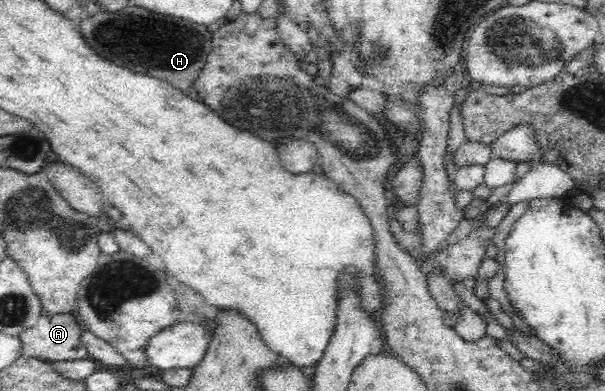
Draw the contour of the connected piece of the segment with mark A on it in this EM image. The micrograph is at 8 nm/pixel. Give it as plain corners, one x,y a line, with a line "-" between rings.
75,313
44,314
37,323
19,333
21,354
27,359
69,362
88,358
80,342
81,324

